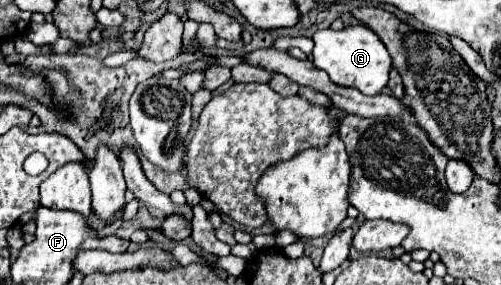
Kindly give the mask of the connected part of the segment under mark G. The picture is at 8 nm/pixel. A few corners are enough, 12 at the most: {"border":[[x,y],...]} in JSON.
{"border":[[366,25],[312,35],[332,83],[376,95],[392,59]]}

